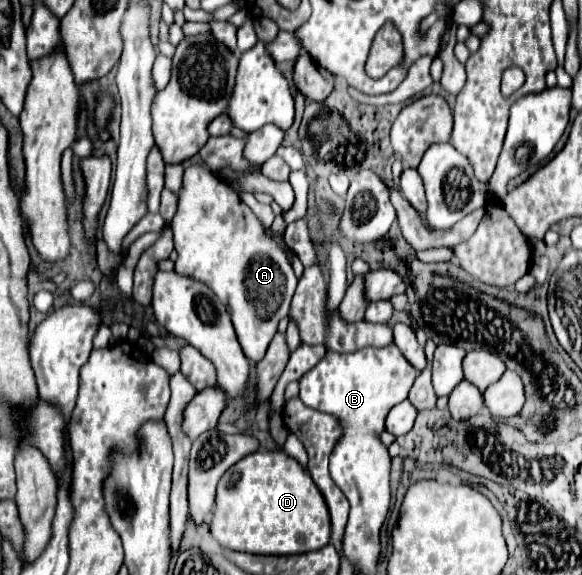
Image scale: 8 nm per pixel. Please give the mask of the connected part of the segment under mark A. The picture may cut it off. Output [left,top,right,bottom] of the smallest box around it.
[171,166,297,362]

